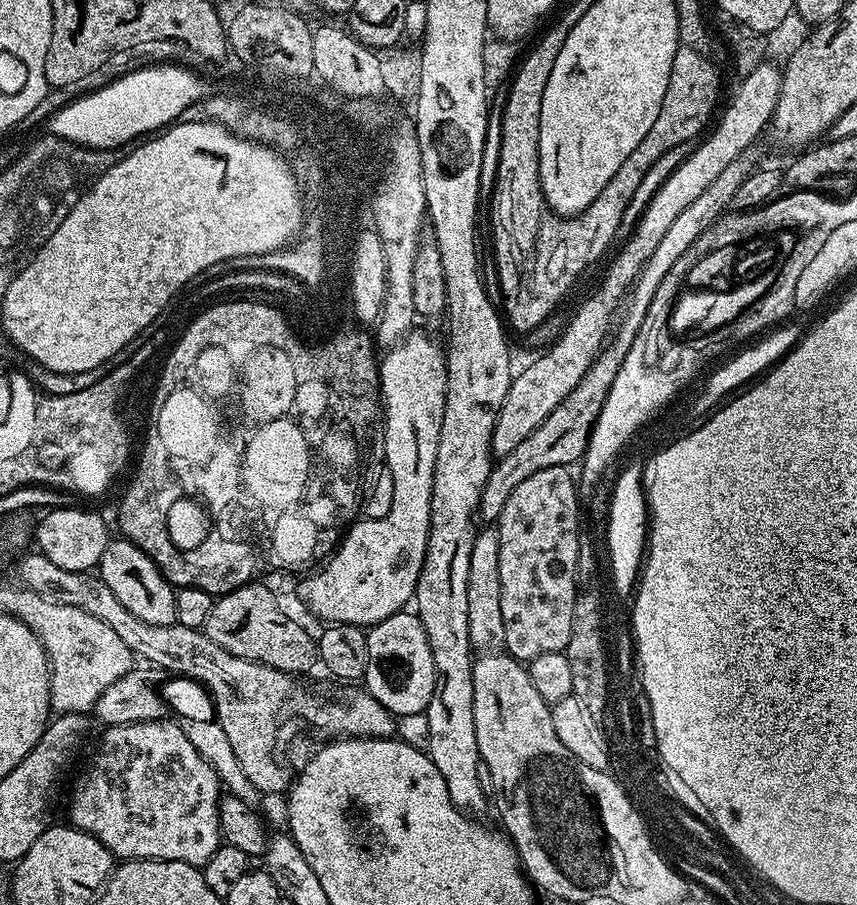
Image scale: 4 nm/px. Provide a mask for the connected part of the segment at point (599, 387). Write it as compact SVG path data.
M745 154L739 156L734 162L730 162L730 166L726 166L726 170L722 170L722 174L714 178L713 184L706 186L706 190L702 190L702 195L695 202L690 202L690 206L686 206L682 214L678 214L678 219L666 229L662 242L654 246L654 254L650 254L650 258L641 268L640 277L627 301L628 313L625 314L624 321L622 321L623 316L619 321L620 329L618 329L618 324L610 343L596 357L590 370L586 370L582 382L578 382L578 386L570 390L567 398L544 419L542 426L534 430L534 434L530 434L530 438L525 438L520 445L514 446L514 450L510 450L510 454L499 457L493 463L492 473L490 478L486 478L486 486L482 490L480 499L478 516L481 521L483 519L484 522L499 521L506 498L510 498L514 486L518 486L518 482L526 482L530 474L538 474L538 470L544 470L550 466L559 468L572 466L572 463L575 465L584 459L584 452L587 450L588 439L591 438L595 420L599 416L599 411L602 410L603 403L606 402L606 396L610 392L614 378L618 375L618 370L622 367L623 359L626 358L630 346L634 346L634 338L638 338L642 318L646 318L646 309L650 307L650 302L654 299L654 293L662 283L662 278L666 278L666 273L674 266L674 262L694 245L695 239L731 209L732 199L738 186L742 186L742 182L746 182L746 178L754 171L754 163L752 164L750 157L751 155Z

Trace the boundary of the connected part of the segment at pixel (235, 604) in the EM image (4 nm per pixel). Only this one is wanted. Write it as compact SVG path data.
M253 582L225 592L213 603L210 618L206 618L203 631L222 650L230 650L238 658L253 660L270 666L274 670L305 674L312 667L317 667L317 637L311 636L292 616L287 616L280 609L276 596L264 582Z

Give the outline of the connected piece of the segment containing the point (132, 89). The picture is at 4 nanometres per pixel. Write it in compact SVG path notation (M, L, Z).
M149 65L136 69L71 100L47 119L47 131L88 148L117 148L165 129L180 118L187 106L204 99L208 89L199 76L183 65Z

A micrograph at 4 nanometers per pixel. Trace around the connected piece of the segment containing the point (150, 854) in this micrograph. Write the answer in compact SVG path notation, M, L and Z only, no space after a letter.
M175 719L151 720L150 722L134 722L133 724L113 724L103 729L100 736L100 745L96 753L88 760L88 765L80 772L76 785L72 788L72 801L68 804L68 816L71 827L80 828L83 832L89 832L106 850L112 852L117 861L125 860L173 860L174 862L186 862L190 866L203 869L204 863L218 850L222 843L220 834L220 798L222 795L222 783L219 774L212 768L210 762L204 761L193 743L187 738Z

